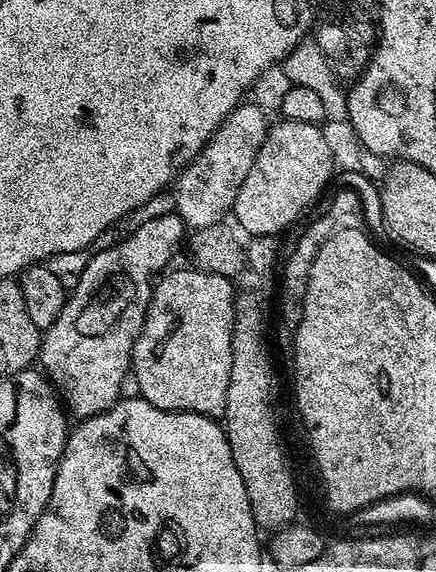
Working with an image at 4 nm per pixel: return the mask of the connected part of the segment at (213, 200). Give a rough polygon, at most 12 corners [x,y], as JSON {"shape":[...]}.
{"shape":[[245,101],[179,171],[185,227],[218,226],[269,129]]}

